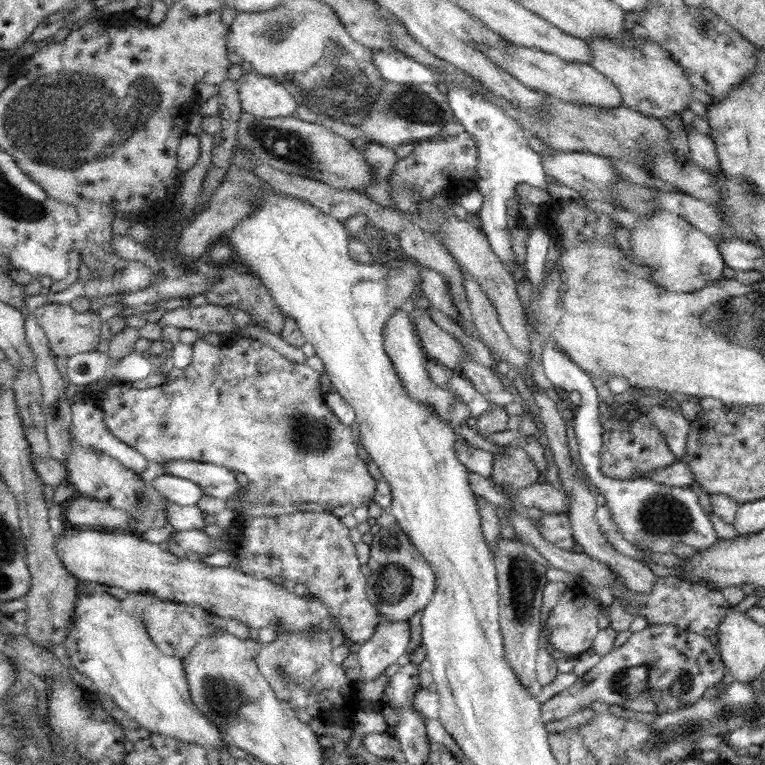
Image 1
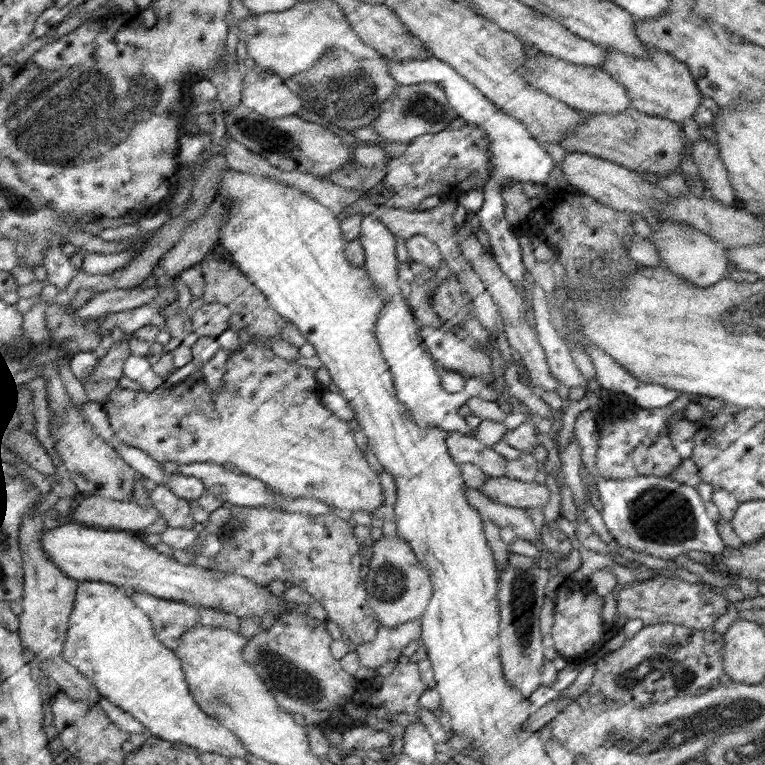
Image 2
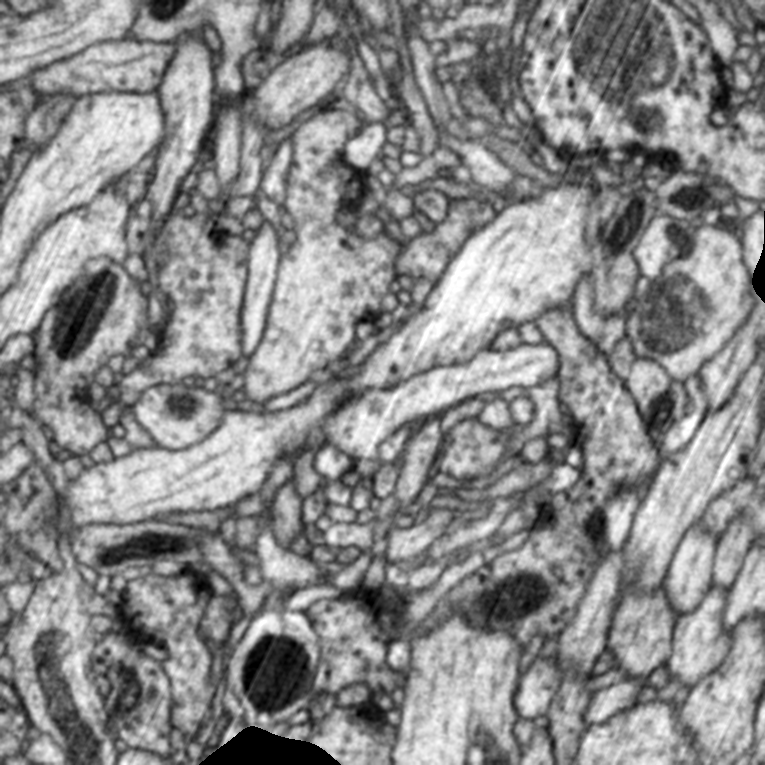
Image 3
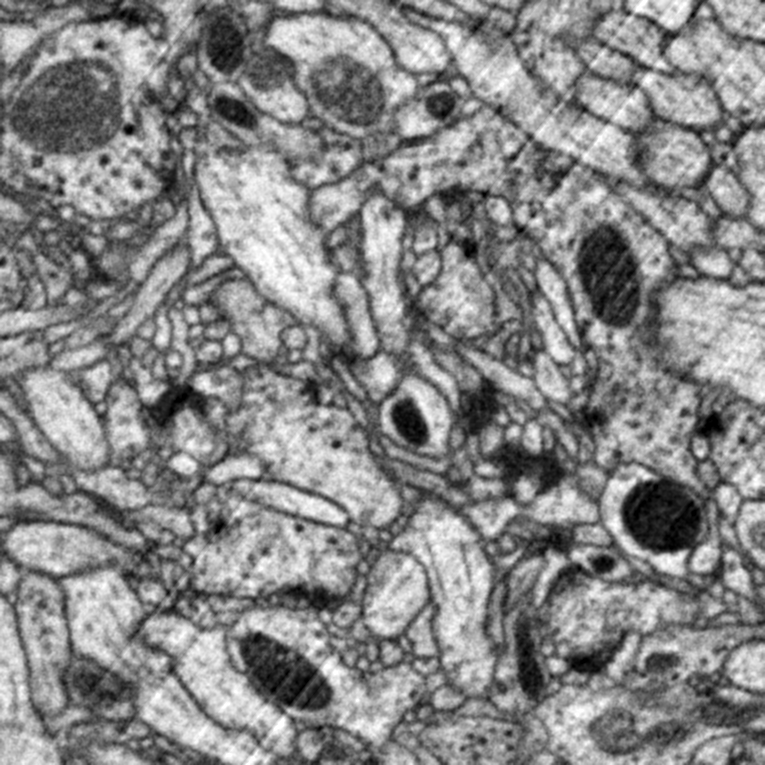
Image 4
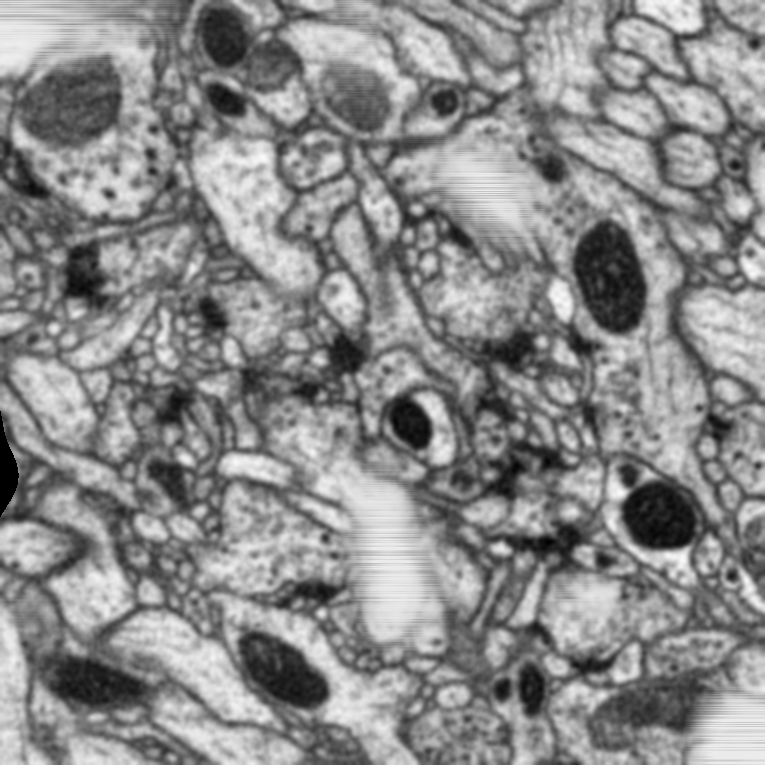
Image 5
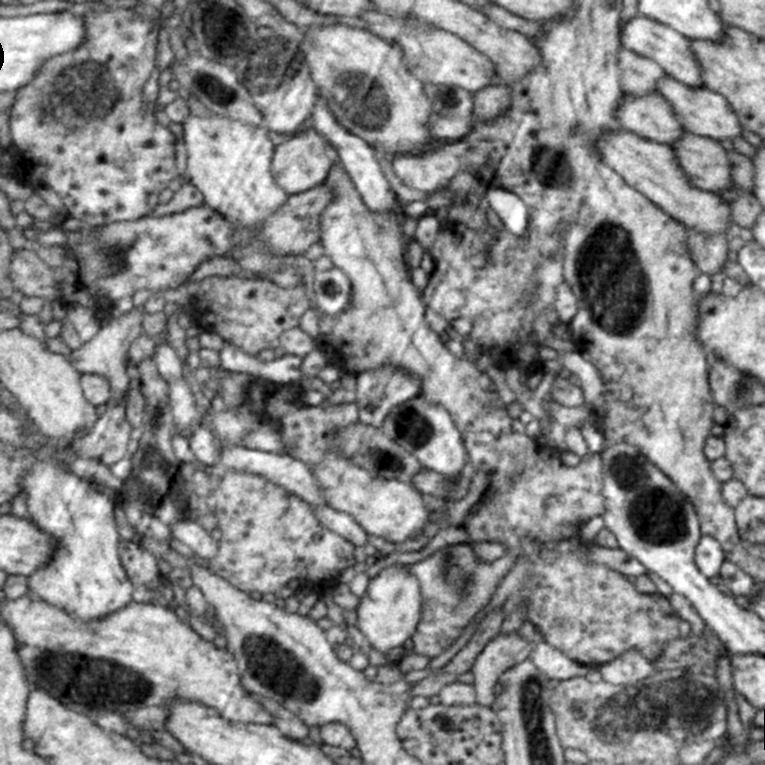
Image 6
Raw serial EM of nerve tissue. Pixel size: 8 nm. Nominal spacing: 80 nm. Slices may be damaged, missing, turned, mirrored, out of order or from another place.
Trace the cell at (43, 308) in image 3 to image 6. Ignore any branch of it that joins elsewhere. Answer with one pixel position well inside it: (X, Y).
(143, 656)

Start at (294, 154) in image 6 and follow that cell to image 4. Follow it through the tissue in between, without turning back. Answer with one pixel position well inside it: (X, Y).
(341, 157)

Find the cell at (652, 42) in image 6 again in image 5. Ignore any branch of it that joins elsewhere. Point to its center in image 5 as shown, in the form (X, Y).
(630, 33)

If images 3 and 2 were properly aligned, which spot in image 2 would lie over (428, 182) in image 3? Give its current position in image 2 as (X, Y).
(187, 318)

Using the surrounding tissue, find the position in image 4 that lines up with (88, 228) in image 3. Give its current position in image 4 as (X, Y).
(201, 661)

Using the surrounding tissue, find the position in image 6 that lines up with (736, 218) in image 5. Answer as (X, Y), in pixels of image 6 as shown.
(736, 218)

